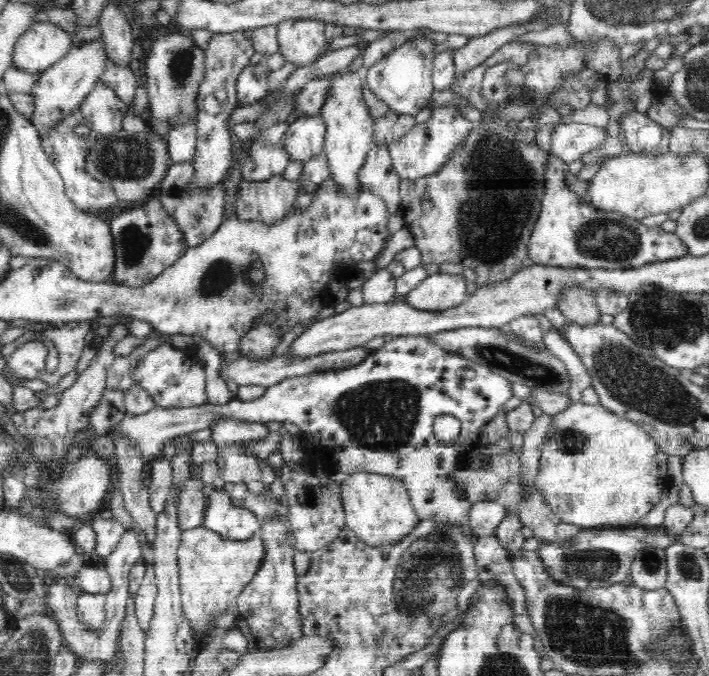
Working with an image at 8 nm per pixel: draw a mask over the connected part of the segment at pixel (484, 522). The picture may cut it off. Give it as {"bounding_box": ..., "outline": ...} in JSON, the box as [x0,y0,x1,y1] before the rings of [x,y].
{"bounding_box":[468,498,508,538],"outline":[[[501,498],[476,502],[468,512],[468,525],[472,527],[473,536],[478,538],[494,534],[506,512],[508,508],[503,505]]]}

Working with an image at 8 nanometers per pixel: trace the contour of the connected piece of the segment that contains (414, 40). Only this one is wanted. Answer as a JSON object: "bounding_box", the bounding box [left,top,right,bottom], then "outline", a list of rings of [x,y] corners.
{"bounding_box":[367,32,436,117],"outline":[[[414,32],[404,44],[392,49],[376,64],[368,67],[367,88],[398,116],[410,114],[415,117],[422,108],[432,108],[430,97],[434,91],[431,77],[435,57],[434,48],[436,43],[432,39]]]}

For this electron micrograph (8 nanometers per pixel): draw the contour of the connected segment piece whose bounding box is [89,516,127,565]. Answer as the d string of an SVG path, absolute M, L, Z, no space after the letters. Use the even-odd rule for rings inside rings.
M93 516L89 523L96 533L96 546L91 553L91 559L104 565L127 528L114 518L104 519Z

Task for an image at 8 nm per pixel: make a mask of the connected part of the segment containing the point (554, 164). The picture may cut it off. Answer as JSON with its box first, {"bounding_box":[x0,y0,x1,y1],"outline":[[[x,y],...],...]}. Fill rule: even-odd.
{"bounding_box":[528,155,688,270],"outline":[[[550,155],[545,168],[545,185],[541,198],[541,209],[538,220],[531,232],[528,252],[532,261],[551,267],[560,268],[594,268],[604,270],[624,270],[638,268],[648,263],[667,261],[686,256],[688,247],[676,233],[665,232],[661,227],[648,227],[642,221],[622,215],[619,212],[596,209],[580,197],[567,185],[565,174],[568,174],[569,164],[560,158]]]}

